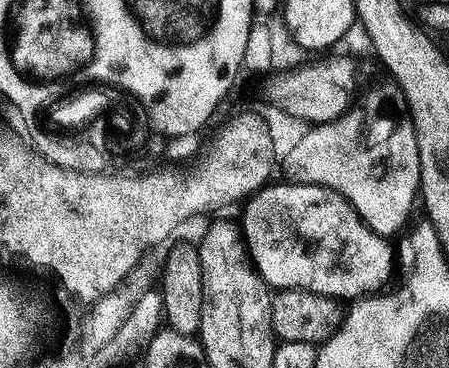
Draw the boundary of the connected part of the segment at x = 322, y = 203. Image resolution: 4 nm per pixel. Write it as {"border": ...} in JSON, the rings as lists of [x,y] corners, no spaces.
{"border":[[[275,184],[264,185],[242,206],[243,243],[267,286],[275,291],[304,289],[336,299],[358,299],[382,286],[379,284],[390,273],[391,261],[393,265],[392,242],[388,238],[374,233],[335,189]]]}

